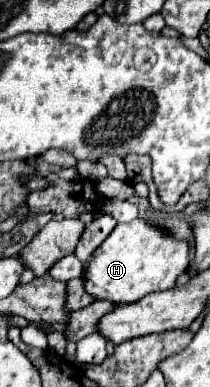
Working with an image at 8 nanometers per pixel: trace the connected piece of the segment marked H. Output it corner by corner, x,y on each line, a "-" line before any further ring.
137,217
131,223
119,223
109,237
91,255
85,267
85,289
97,297
117,305
133,303
147,293
167,291
175,287
175,281
189,267
189,241
175,239
167,229
147,223

